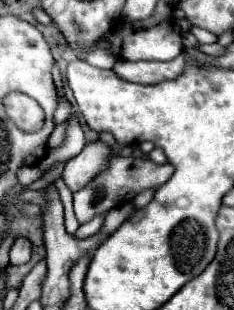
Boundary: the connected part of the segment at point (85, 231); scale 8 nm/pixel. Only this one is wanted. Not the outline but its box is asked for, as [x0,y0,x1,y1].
[76,215,106,239]

